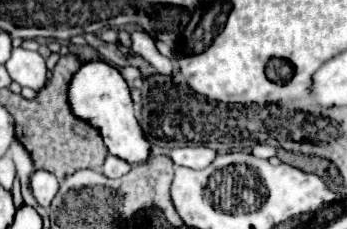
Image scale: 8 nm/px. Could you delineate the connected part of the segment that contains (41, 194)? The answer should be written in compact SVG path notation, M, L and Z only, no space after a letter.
M33 171L29 175L29 191L31 195L35 197L35 201L41 205L41 207L49 207L51 199L55 197L59 189L59 181L53 173L47 173L47 171Z

